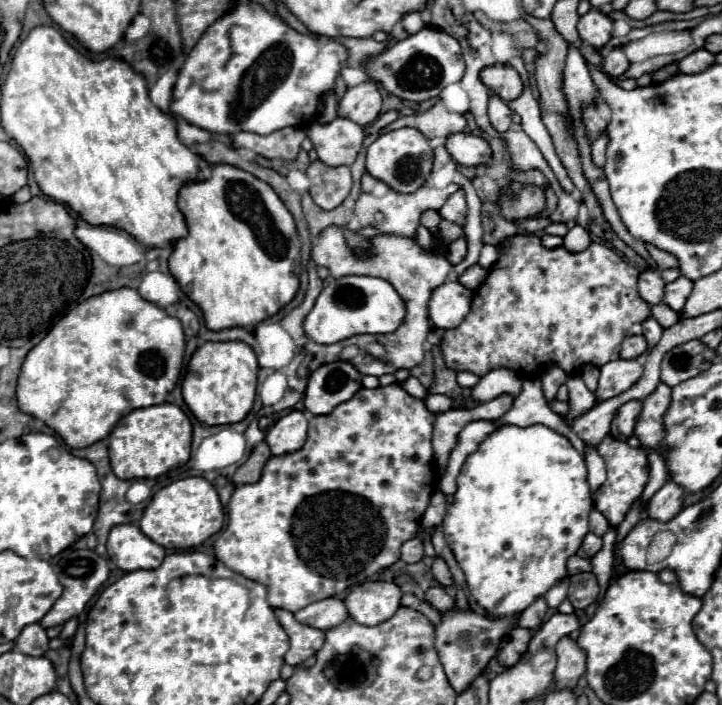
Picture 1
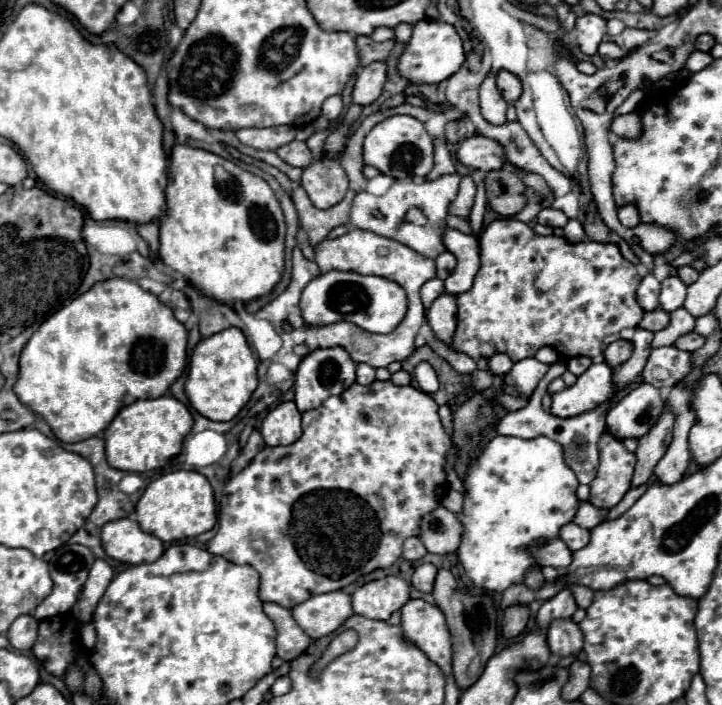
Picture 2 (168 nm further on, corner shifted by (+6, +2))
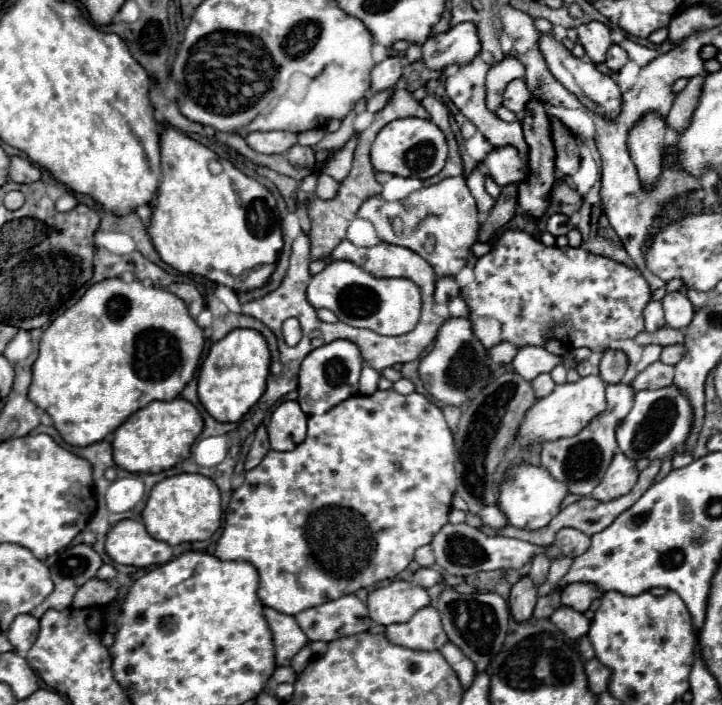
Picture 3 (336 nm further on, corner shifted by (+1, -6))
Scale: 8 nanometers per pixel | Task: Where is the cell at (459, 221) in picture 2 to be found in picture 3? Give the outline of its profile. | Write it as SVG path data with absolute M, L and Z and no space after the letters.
M506 185L502 187L500 197L496 199L496 205L492 207L488 219L482 223L480 229L480 243L488 243L498 229L502 229L514 215L516 215L516 201L518 201L518 187Z

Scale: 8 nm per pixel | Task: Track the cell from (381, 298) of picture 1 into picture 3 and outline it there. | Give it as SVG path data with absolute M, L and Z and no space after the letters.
M328 261L326 267L312 277L308 285L308 301L314 309L330 309L340 321L352 327L372 329L380 335L404 335L412 331L420 319L420 289L410 279L376 277L352 261Z

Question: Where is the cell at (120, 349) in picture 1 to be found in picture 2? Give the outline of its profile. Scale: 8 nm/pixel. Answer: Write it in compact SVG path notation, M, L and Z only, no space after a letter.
M113 277L107 281L95 283L87 293L79 295L69 305L65 305L63 309L59 309L55 315L51 315L47 321L41 323L41 327L33 333L29 343L23 347L21 361L19 361L19 377L15 383L15 395L19 397L19 401L23 401L23 405L27 405L31 411L39 413L49 423L51 431L55 433L55 437L61 443L77 443L77 441L85 441L87 437L95 437L101 431L105 431L109 427L109 423L113 421L113 417L123 407L127 407L139 399L155 399L155 397L165 395L169 391L169 387L173 385L173 381L183 373L185 359L187 359L187 329L173 317L173 311L167 305L163 305L153 293L143 291L135 281Z

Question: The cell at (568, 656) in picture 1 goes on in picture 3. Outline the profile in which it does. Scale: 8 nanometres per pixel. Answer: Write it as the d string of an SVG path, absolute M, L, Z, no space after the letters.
M558 607L552 613L552 623L564 631L564 635L568 635L570 639L580 639L588 633L590 621L584 617L584 613L576 611L576 609L568 609L568 607Z

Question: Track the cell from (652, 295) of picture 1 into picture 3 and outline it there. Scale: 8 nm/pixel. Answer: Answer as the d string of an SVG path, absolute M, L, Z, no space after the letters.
M650 301L644 307L644 321L646 321L646 331L654 333L656 329L664 327L664 311L662 311L662 303L660 301Z

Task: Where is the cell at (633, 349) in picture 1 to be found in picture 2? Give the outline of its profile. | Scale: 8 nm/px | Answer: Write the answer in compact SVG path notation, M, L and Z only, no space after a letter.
M613 341L607 349L605 349L605 361L611 365L611 367L619 367L621 363L625 363L629 357L631 357L631 341Z

